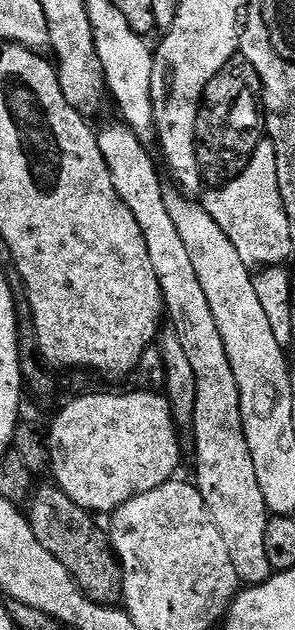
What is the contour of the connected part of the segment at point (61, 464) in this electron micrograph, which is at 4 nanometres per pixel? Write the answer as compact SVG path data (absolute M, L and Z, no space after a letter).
M136 390L140 392L92 392L89 396L80 396L72 400L52 420L52 429L47 429L46 439L48 444L50 475L52 474L55 487L61 488L65 494L78 506L82 506L93 514L111 514L118 506L130 502L130 498L138 498L138 494L146 494L146 490L158 490L166 481L173 479L180 468L180 436L178 425L172 418L172 411L168 405L168 397L156 390Z

